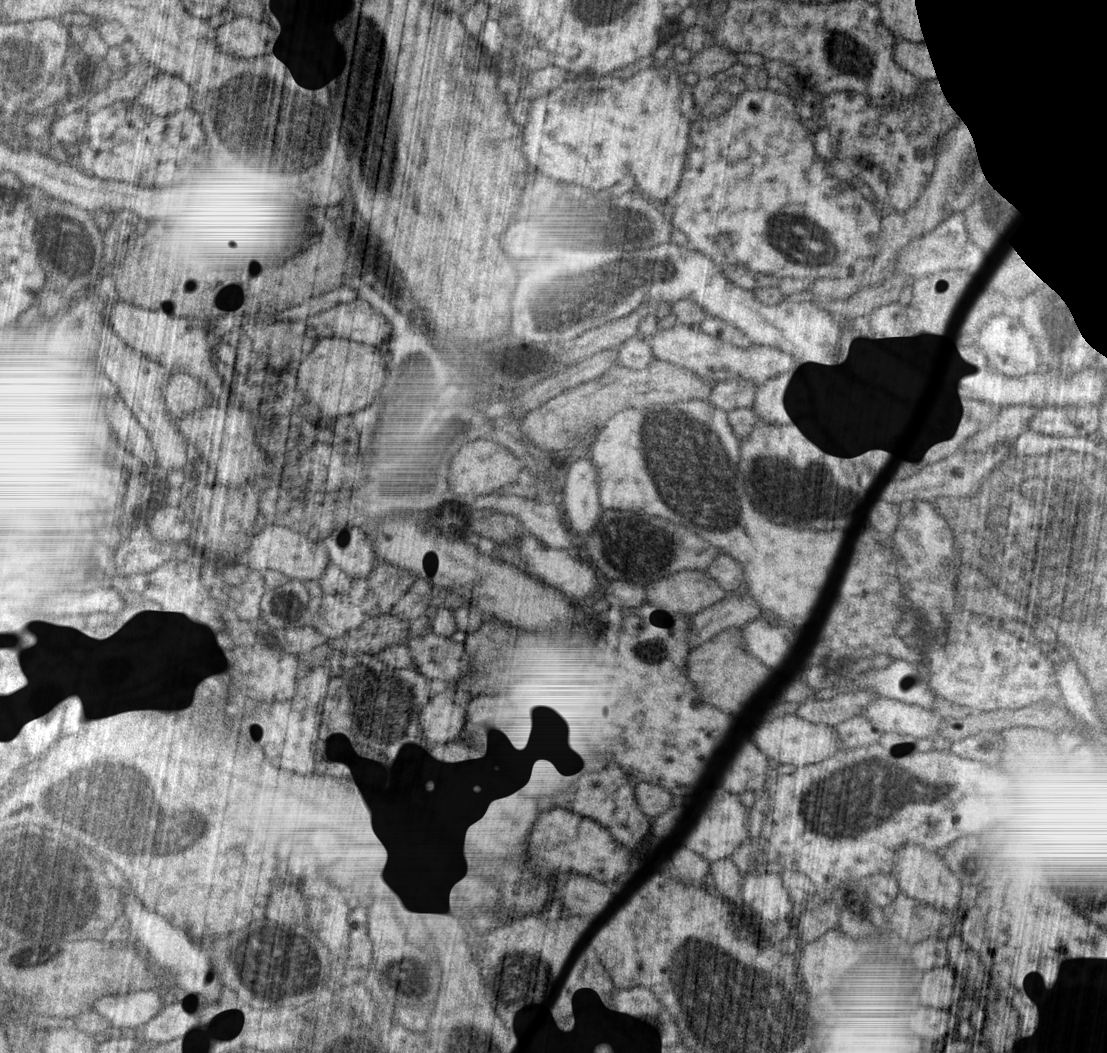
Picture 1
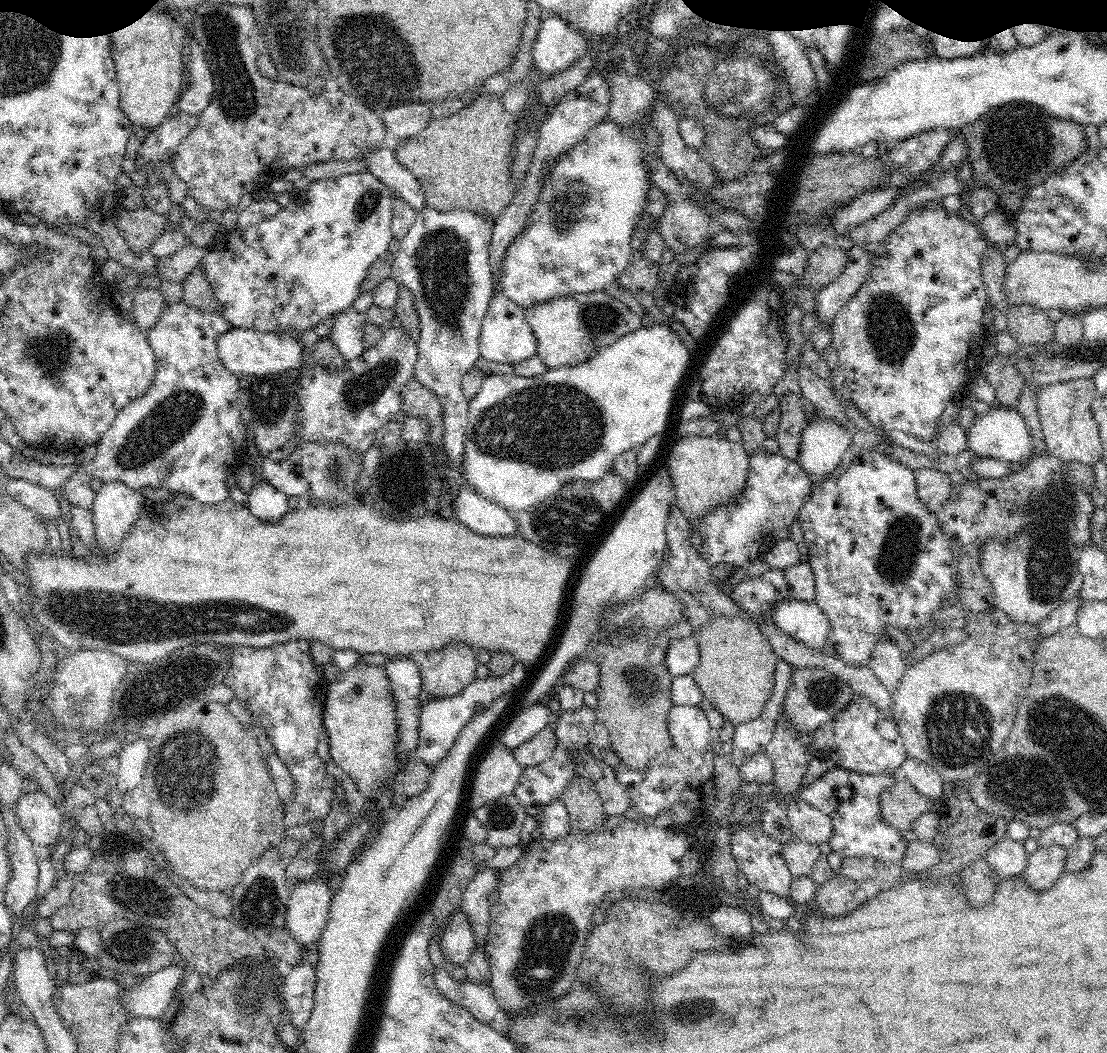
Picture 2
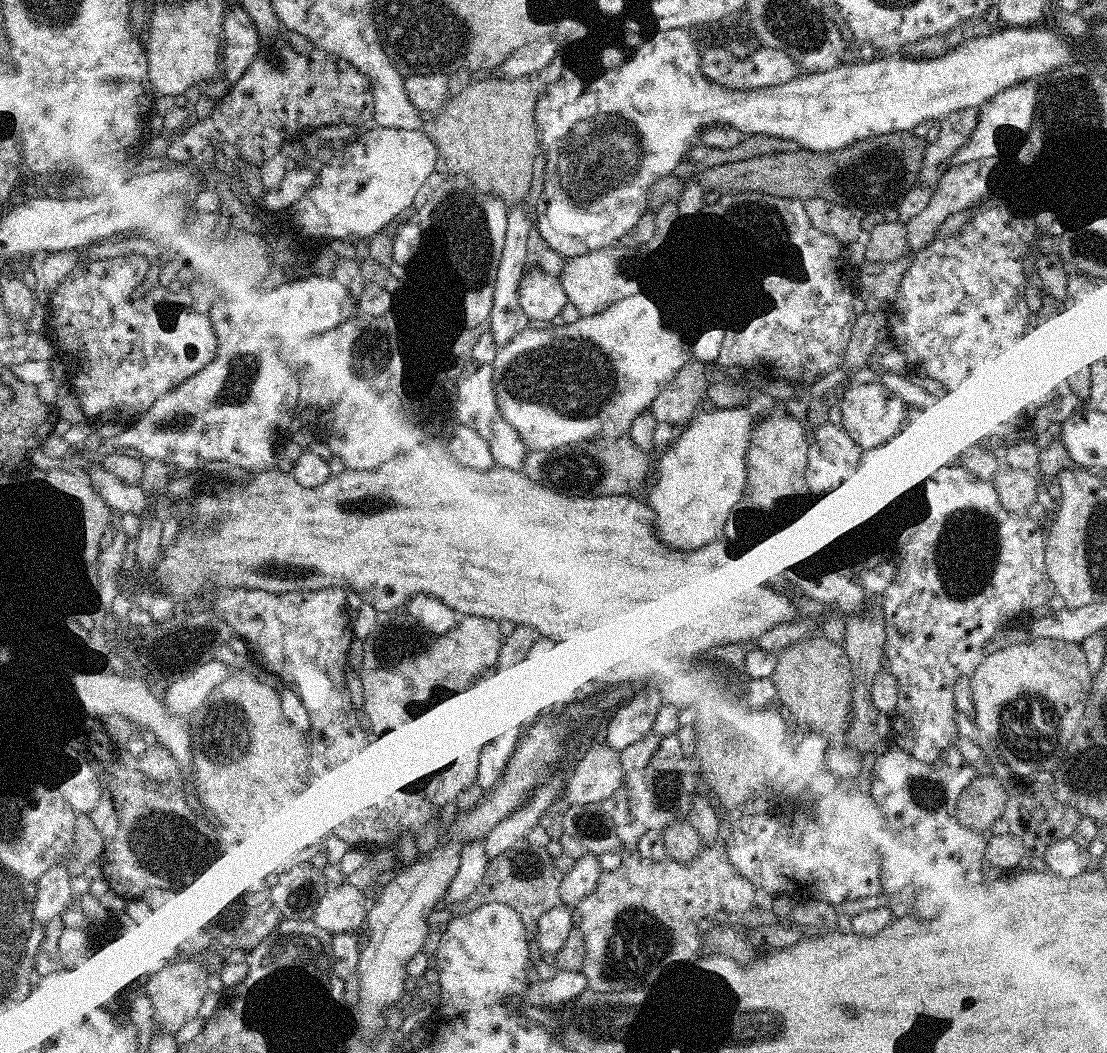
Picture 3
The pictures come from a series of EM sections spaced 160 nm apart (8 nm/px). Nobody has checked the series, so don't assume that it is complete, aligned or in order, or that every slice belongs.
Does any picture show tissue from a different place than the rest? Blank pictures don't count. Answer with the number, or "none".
none

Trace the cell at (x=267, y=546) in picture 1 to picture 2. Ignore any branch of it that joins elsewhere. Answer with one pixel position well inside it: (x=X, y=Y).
(x=496, y=776)

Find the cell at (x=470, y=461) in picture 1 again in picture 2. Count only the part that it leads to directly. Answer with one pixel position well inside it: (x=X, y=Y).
(x=447, y=673)

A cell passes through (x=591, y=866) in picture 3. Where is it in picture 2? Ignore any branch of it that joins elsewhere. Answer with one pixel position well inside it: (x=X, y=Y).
(x=475, y=904)

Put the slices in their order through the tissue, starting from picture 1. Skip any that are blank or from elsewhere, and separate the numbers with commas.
1, 2, 3

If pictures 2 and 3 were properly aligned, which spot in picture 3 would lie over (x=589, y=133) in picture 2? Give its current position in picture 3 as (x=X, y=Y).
(x=613, y=84)

